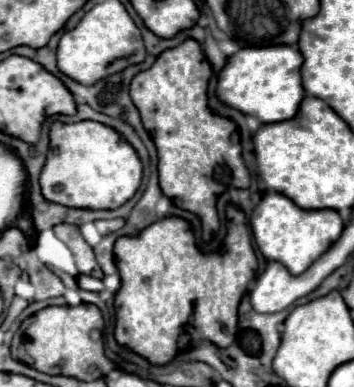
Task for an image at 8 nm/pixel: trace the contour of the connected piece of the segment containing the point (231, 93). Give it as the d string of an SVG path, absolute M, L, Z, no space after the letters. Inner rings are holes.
M262 46L262 48L240 48L234 56L228 58L224 68L218 74L216 96L222 104L250 114L260 122L284 122L290 120L300 100L304 98L304 88L300 80L302 54L296 46Z

